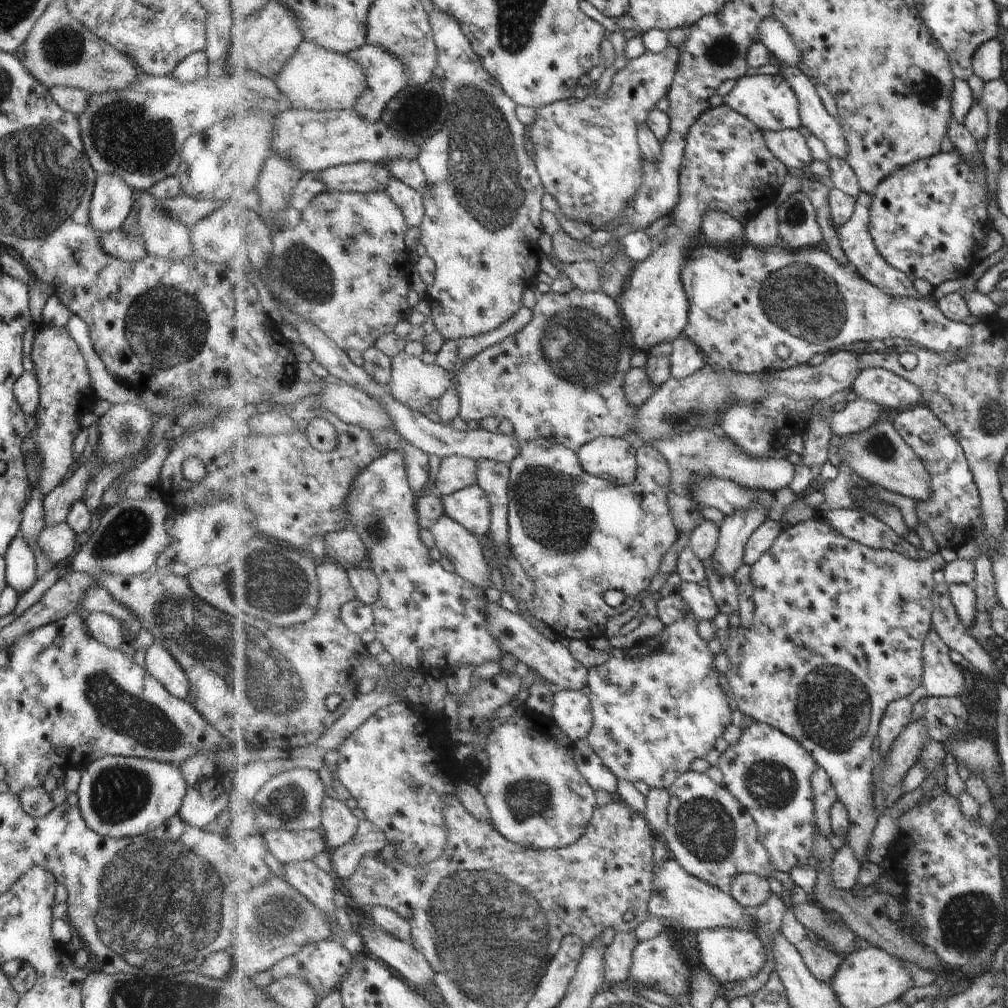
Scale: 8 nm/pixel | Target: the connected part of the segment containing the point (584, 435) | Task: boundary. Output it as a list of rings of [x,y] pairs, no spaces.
[[[576,288],[569,291],[567,294],[553,293],[550,291],[539,295],[534,306],[533,317],[527,325],[522,329],[519,329],[514,335],[505,338],[500,343],[483,350],[480,354],[476,354],[471,360],[465,361],[465,364],[458,368],[454,375],[445,372],[443,368],[435,365],[424,365],[419,358],[415,358],[405,351],[397,353],[392,357],[392,379],[388,384],[388,390],[395,399],[399,399],[405,406],[417,409],[418,411],[423,411],[423,408],[429,404],[430,400],[441,398],[451,386],[454,386],[460,401],[459,414],[466,421],[480,421],[491,417],[499,420],[507,418],[512,423],[514,434],[522,443],[525,441],[534,441],[536,438],[550,438],[560,442],[563,446],[566,446],[575,452],[578,452],[578,450],[581,450],[588,442],[599,437],[619,437],[627,439],[630,443],[635,445],[635,442],[638,442],[640,439],[636,431],[633,430],[633,421],[636,417],[636,410],[638,408],[632,407],[628,403],[626,392],[624,391],[626,374],[632,368],[631,359],[636,352],[632,345],[632,340],[633,333],[630,329],[629,321],[624,317],[621,307],[619,308],[619,306],[617,306],[617,302],[613,300],[612,296],[606,295],[603,292],[582,292]]]

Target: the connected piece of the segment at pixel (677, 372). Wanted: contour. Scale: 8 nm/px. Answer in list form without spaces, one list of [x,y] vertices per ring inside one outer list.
[[[684,334],[675,342],[673,354],[670,356],[671,376],[674,379],[684,379],[695,374],[706,366],[703,355],[693,344],[692,339],[688,339]]]

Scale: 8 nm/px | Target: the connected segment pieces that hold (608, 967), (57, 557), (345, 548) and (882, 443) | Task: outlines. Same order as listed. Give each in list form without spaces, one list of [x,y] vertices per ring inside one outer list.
[[[618,932],[607,947],[604,966],[608,984],[621,984],[629,978],[635,947],[639,944],[634,932]]]
[[[63,521],[62,523],[43,527],[37,537],[37,546],[42,555],[54,565],[64,565],[78,547],[80,539],[76,532]]]
[[[353,528],[327,533],[322,536],[326,555],[346,568],[351,565],[364,566],[368,560],[368,551],[357,531]]]
[[[883,418],[866,431],[845,436],[845,442],[839,447],[840,462],[847,462],[847,469],[855,472],[863,481],[878,484],[895,493],[899,493],[915,501],[932,500],[932,476],[925,463],[914,452],[913,447],[901,436],[892,422]]]

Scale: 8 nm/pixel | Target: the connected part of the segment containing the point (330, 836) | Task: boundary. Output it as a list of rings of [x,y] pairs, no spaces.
[[[326,797],[322,814],[322,828],[328,846],[341,848],[355,838],[360,819],[351,811],[351,802]]]

